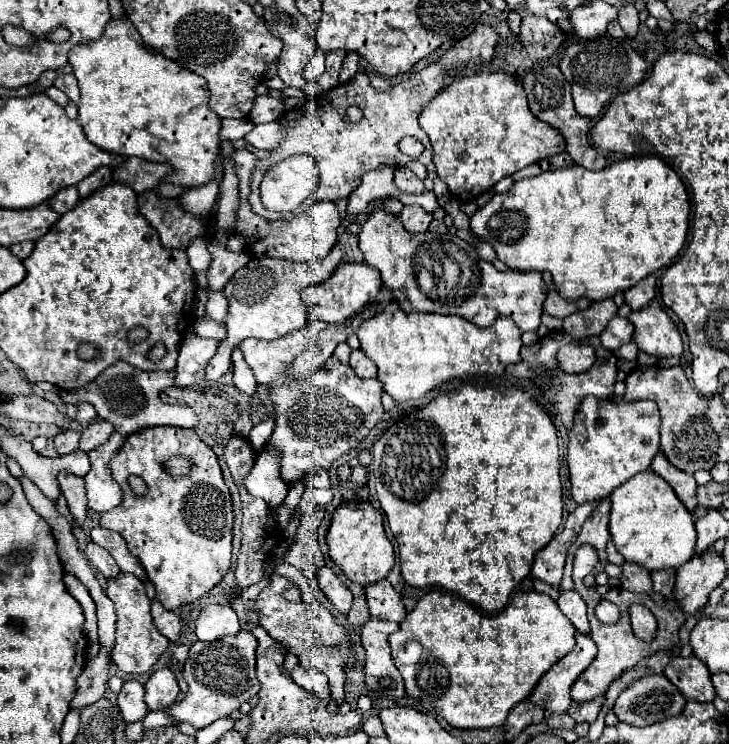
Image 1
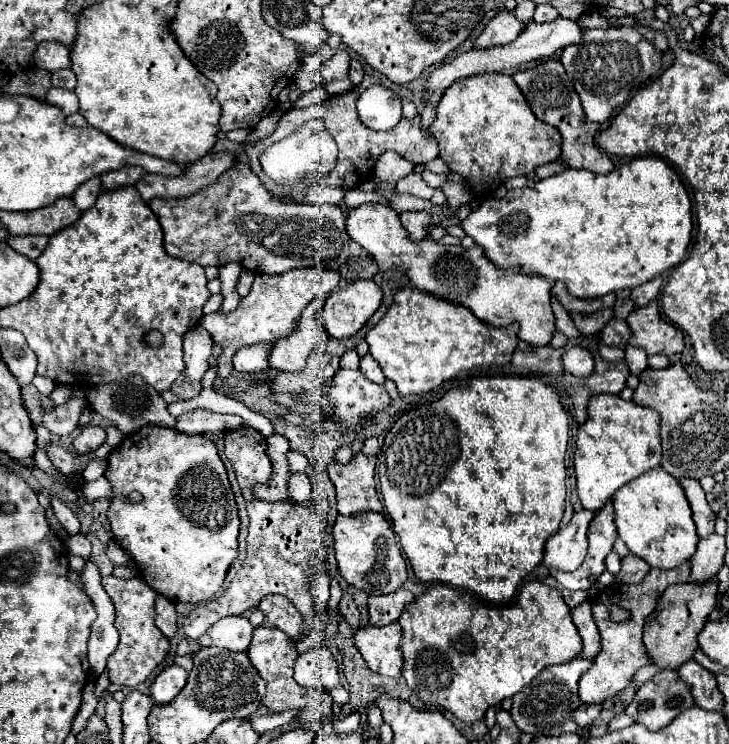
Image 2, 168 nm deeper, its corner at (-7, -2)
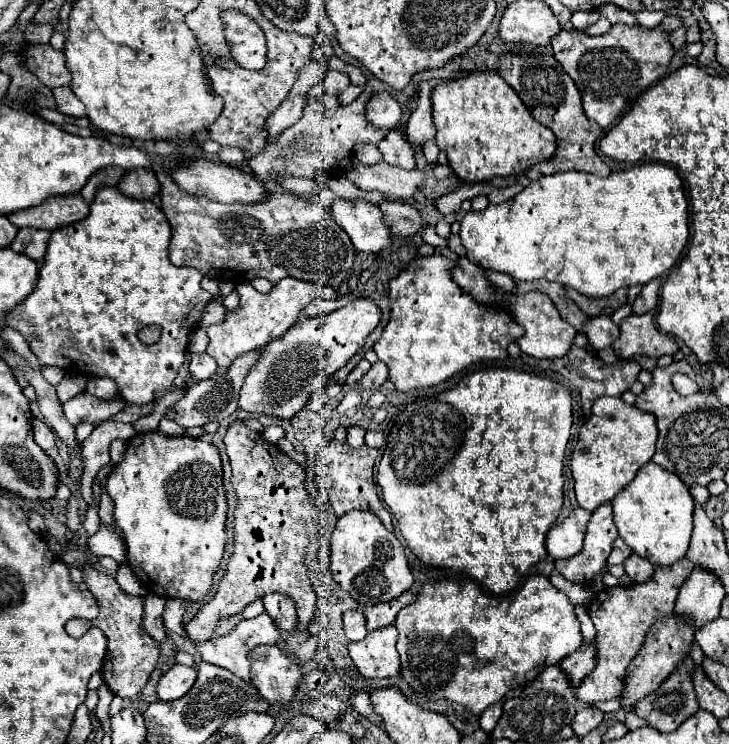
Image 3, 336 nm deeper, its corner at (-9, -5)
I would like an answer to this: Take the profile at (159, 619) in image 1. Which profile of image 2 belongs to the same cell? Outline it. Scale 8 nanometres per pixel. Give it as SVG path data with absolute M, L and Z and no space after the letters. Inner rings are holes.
M157 596L155 600L155 624L157 628L167 636L167 638L173 638L177 634L177 612L175 612L175 604L169 602L169 598L165 596Z

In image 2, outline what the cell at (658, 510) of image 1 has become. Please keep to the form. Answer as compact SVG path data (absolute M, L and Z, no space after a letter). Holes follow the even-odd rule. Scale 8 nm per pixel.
M653 468L625 484L613 496L615 526L631 554L643 558L651 568L677 568L695 554L699 536L691 508L681 484L663 468Z

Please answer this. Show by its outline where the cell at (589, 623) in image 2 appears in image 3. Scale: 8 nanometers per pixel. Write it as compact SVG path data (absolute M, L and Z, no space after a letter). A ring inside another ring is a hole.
M583 645L573 655L565 657L559 667L567 671L567 679L571 679L573 687L579 687L585 675L589 675L595 667L595 645Z

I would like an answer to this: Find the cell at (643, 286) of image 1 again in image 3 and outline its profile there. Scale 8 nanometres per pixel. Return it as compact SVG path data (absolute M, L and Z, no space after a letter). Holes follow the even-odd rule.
M653 279L651 283L645 283L643 285L643 291L637 295L637 299L633 301L633 313L635 315L643 315L651 309L657 307L657 301L659 301L659 281Z

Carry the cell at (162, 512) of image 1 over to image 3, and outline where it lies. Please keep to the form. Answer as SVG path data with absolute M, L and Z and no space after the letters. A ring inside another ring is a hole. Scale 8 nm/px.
M159 431L137 433L127 443L123 461L107 477L105 489L115 501L115 523L123 531L127 561L149 593L203 601L225 551L227 501L221 481L221 459L213 443L193 437L167 437Z

